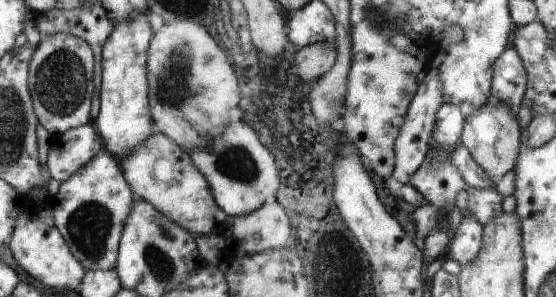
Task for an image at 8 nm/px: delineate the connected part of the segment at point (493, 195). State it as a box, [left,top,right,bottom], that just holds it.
[466,187,503,226]

